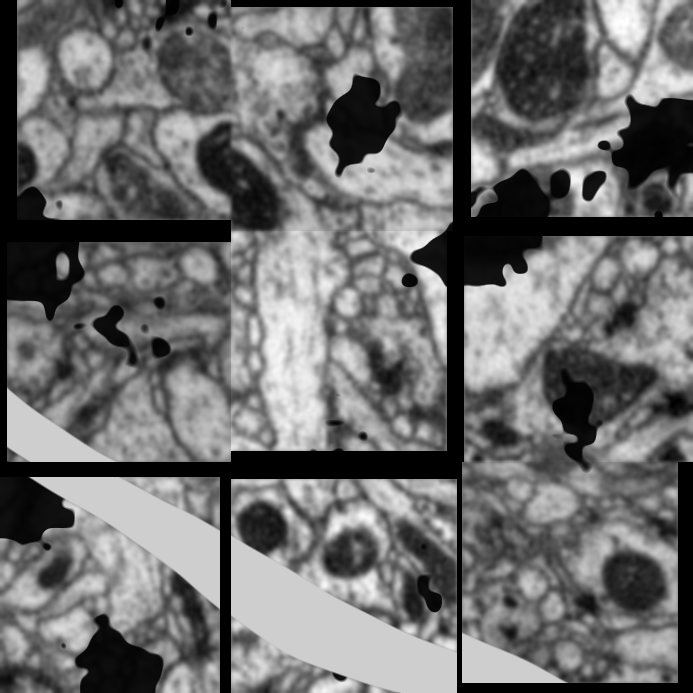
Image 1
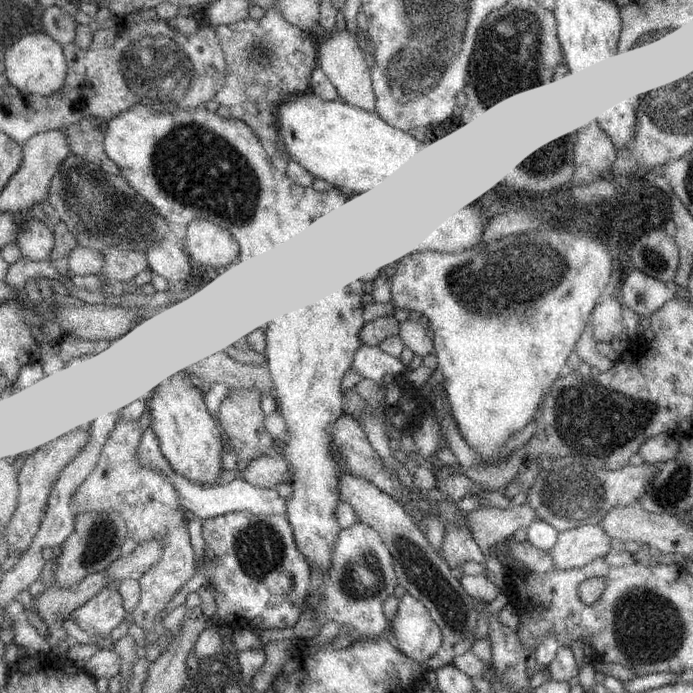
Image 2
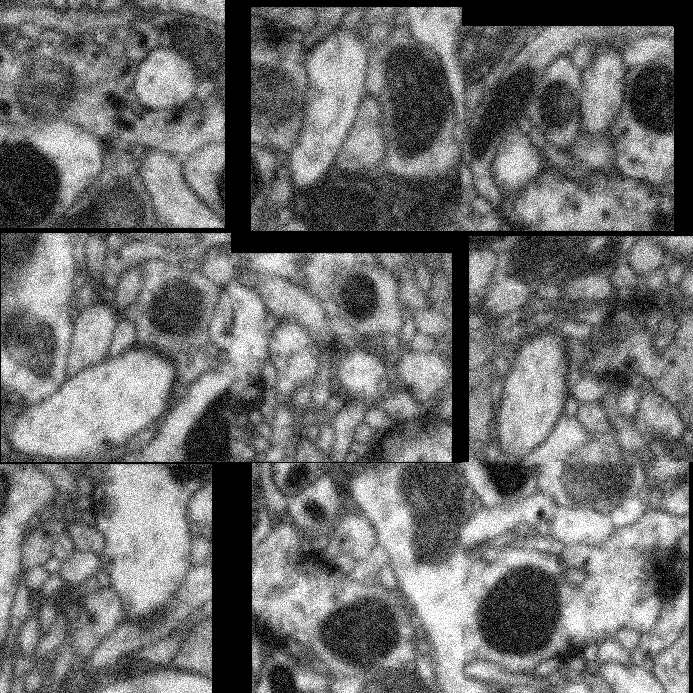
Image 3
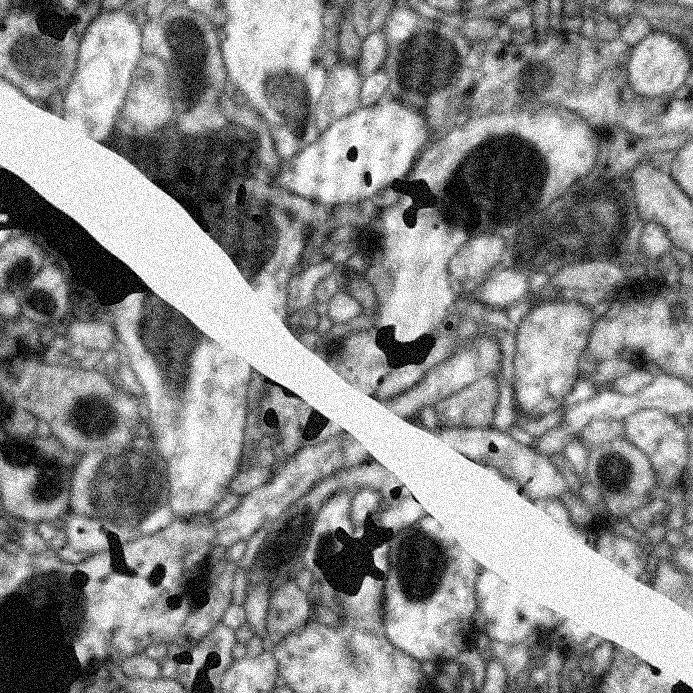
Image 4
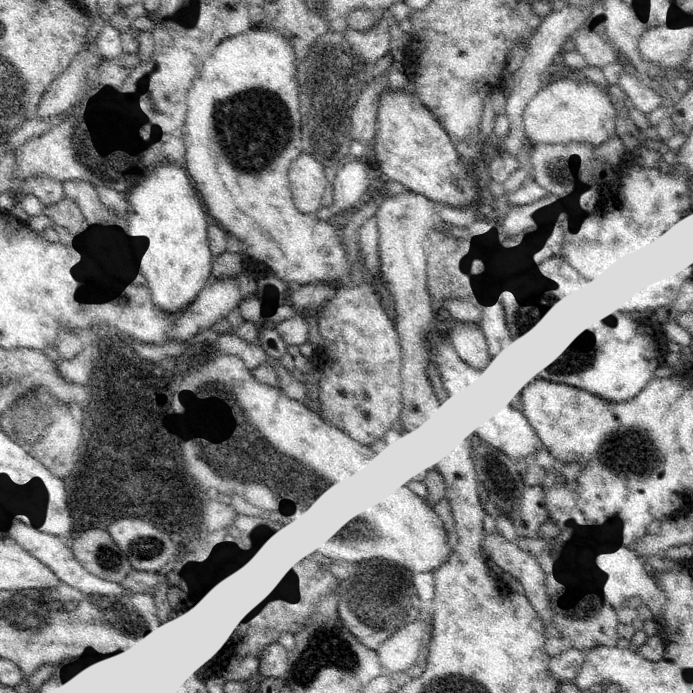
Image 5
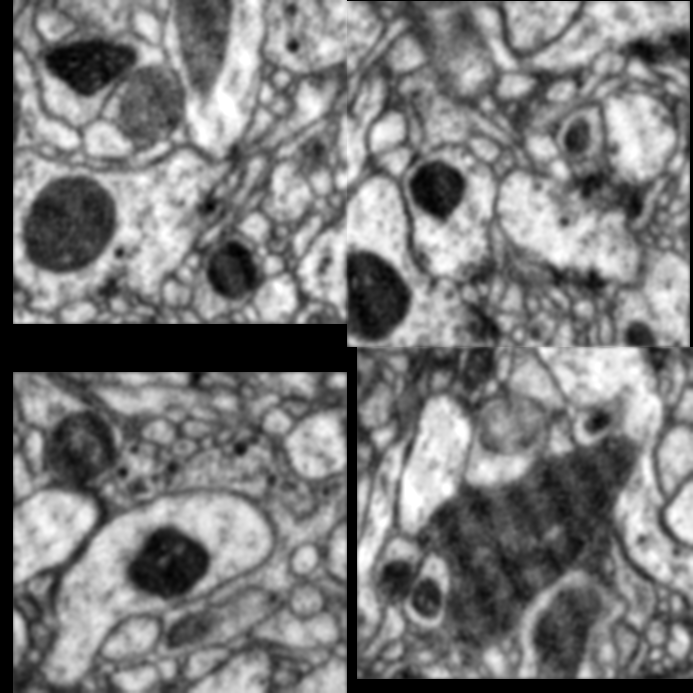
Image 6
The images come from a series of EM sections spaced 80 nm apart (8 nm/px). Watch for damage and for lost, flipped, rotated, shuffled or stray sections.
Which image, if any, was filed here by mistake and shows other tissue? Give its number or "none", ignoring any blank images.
none

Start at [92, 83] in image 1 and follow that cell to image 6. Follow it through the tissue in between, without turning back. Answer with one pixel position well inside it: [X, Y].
[319, 445]

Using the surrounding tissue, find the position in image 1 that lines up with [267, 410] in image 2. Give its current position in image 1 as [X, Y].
[253, 352]

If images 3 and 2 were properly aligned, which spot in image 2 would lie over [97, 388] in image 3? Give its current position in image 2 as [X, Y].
[344, 127]

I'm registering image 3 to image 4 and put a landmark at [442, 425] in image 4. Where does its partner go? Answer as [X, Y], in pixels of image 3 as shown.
[179, 675]

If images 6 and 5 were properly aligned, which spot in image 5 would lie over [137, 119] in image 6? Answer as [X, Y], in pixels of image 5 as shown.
[389, 615]

